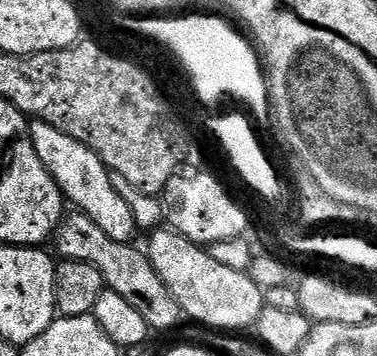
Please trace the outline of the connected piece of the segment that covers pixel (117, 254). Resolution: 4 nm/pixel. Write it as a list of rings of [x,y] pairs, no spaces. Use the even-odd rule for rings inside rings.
[[[69,214],[58,228],[55,243],[65,260],[85,261],[96,266],[104,277],[107,290],[117,291],[122,297],[126,297],[126,301],[130,301],[130,305],[134,305],[138,313],[142,313],[149,328],[156,330],[157,327],[158,330],[164,331],[182,319],[182,312],[179,304],[176,303],[176,298],[156,272],[147,254],[141,248],[139,251],[136,245],[119,243],[106,237],[106,233],[102,233],[102,229],[98,229],[98,225],[94,225],[94,221],[90,221],[88,215]]]

